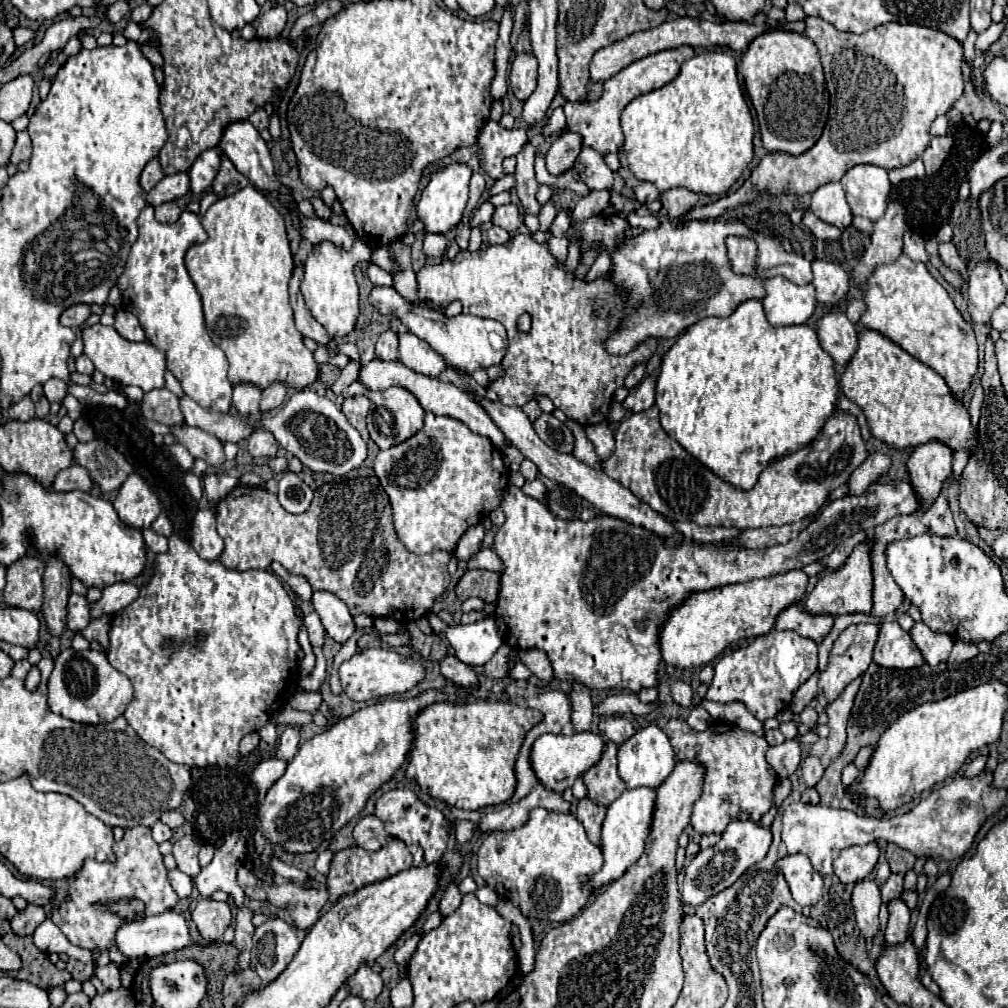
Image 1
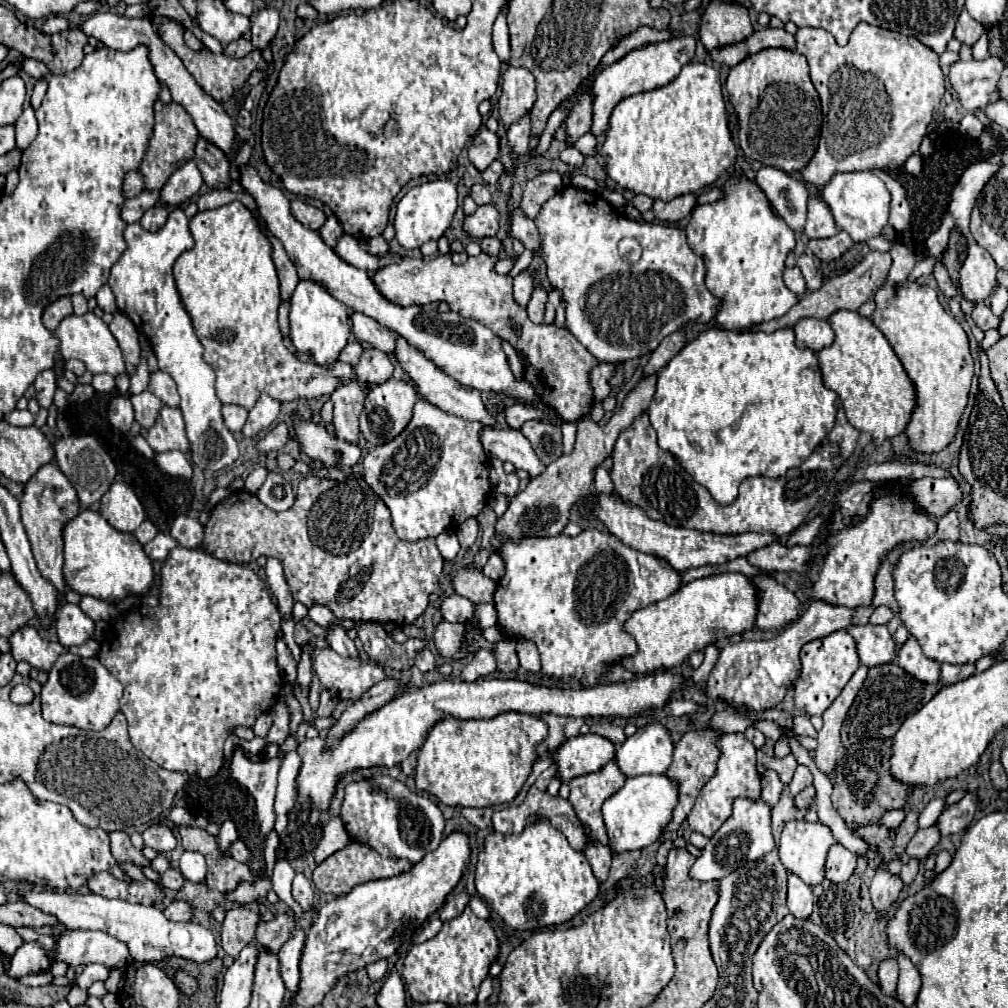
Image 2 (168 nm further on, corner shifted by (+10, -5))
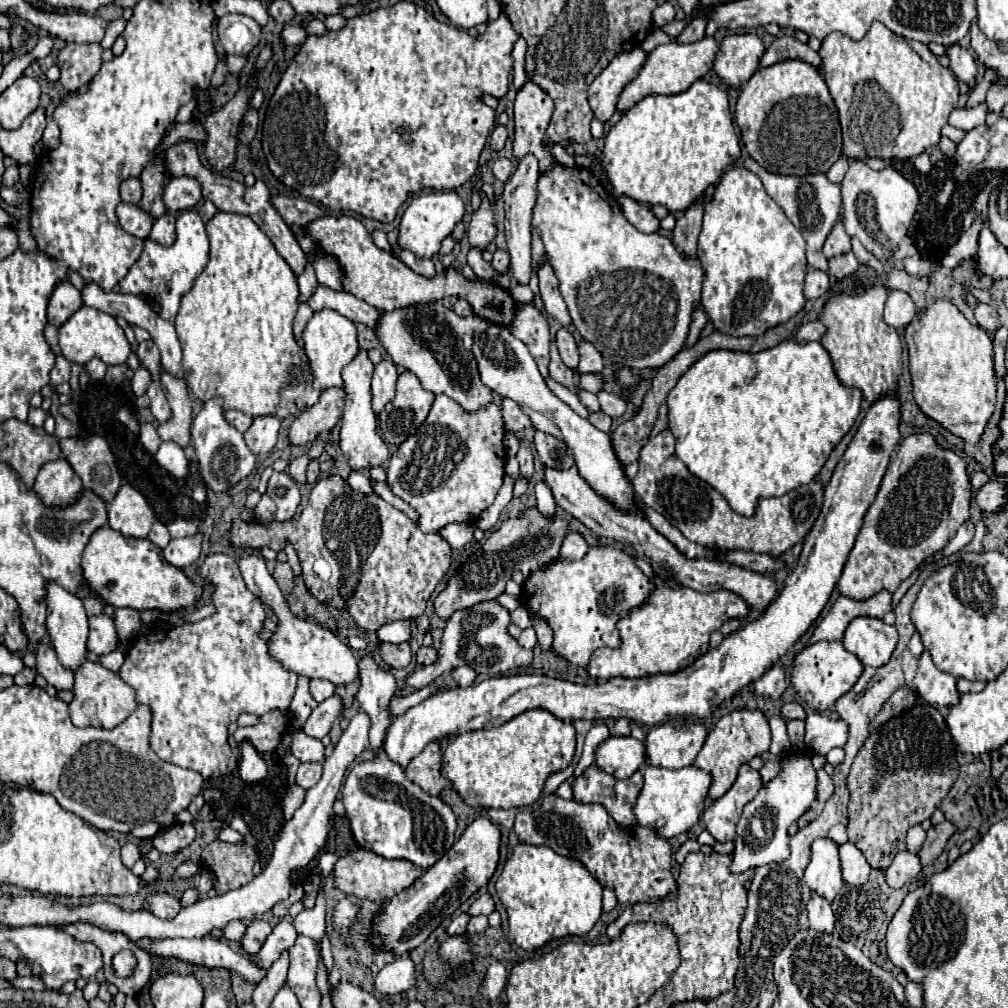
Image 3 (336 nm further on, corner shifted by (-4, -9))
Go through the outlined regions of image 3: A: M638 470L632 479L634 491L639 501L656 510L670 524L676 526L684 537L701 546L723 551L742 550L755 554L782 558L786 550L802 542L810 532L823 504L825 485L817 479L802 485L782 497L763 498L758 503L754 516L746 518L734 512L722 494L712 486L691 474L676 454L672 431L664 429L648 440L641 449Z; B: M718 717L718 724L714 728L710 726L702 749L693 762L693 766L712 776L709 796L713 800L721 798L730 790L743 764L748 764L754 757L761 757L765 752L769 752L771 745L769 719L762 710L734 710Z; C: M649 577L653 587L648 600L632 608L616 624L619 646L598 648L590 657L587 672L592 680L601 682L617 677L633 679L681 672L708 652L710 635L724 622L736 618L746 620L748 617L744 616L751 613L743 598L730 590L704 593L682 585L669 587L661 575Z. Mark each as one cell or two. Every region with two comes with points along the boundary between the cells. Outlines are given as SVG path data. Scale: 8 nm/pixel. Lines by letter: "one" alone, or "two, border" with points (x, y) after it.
A: one
B: one
C: one

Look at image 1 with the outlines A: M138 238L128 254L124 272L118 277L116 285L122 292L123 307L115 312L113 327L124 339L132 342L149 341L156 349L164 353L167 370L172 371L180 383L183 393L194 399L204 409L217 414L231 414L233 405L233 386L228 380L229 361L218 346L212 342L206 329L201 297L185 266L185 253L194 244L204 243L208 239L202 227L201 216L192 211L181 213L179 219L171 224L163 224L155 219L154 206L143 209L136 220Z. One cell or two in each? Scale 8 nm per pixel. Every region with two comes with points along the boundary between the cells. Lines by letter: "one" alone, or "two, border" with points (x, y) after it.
A: two, border (122, 308), (129, 310), (137, 318), (147, 339)

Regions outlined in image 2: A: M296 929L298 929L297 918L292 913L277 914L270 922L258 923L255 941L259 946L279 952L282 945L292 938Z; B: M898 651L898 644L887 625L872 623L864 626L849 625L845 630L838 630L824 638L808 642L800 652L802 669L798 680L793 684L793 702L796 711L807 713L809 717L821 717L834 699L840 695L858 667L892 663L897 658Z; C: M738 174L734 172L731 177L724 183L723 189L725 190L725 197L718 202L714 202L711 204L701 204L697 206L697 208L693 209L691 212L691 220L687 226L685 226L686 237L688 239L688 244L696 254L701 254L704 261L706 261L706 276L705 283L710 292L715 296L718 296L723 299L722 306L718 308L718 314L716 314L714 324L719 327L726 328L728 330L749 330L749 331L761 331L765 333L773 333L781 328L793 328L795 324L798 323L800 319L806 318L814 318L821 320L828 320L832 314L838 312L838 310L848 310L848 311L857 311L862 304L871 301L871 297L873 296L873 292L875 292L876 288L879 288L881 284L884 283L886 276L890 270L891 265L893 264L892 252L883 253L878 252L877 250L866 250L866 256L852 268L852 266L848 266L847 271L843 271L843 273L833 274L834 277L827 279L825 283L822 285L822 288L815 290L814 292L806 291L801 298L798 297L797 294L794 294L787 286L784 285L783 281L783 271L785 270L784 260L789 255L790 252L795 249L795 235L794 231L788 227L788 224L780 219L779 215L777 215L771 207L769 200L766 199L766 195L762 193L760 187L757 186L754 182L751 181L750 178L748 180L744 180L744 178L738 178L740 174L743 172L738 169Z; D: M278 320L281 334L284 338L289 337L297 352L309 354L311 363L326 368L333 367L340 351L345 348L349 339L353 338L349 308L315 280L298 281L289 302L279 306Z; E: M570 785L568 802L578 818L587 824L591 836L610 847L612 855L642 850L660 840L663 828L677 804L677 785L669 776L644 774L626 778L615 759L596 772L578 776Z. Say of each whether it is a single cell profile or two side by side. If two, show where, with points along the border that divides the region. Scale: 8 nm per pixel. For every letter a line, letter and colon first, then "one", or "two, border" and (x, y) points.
A: one
B: two, border (846, 629), (853, 638), (861, 664)
C: two, border (800, 298), (783, 315), (751, 325), (747, 329)
D: two, border (289, 302), (289, 319), (289, 336)
E: two, border (626, 778), (624, 783), (601, 805), (600, 810), (607, 836), (607, 844)

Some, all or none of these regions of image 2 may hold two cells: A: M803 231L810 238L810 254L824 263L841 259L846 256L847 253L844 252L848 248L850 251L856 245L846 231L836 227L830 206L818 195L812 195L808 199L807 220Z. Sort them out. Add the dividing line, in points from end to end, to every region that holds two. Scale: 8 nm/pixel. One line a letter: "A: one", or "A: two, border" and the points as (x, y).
A: two, border (839, 230), (829, 237), (810, 239)

